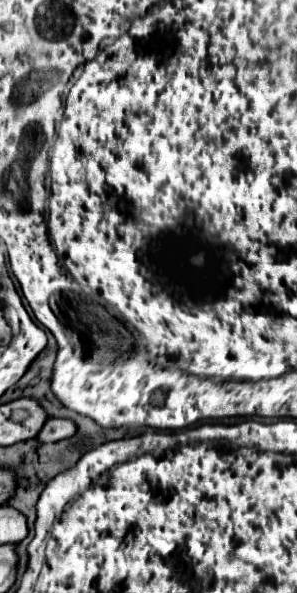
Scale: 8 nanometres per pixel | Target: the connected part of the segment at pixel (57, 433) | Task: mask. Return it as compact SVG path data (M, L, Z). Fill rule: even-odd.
M47 419L43 429L37 433L39 443L55 443L71 437L77 431L75 423L69 419Z

